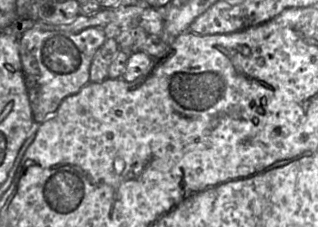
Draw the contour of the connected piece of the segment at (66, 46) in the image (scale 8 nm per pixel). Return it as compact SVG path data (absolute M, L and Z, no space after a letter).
M89 27L78 33L31 28L19 36L19 53L35 126L51 116L66 98L89 83L94 54L109 35L104 27Z

